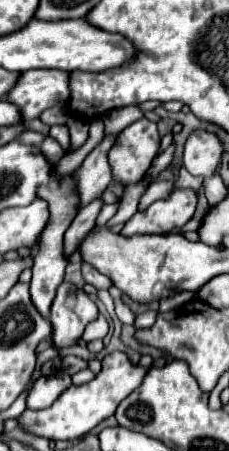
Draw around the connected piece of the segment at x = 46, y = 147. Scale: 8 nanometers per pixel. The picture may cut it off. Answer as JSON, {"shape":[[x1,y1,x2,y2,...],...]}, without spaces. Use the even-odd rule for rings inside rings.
{"shape":[[47,136,41,143,40,150,52,164,58,163,65,154,60,144,50,136]]}

